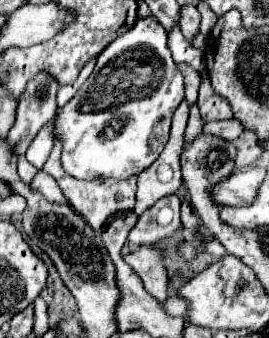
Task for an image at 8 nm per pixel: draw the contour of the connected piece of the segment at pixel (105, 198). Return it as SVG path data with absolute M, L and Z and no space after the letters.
M54 145L48 161L44 163L42 171L52 175L60 189L64 191L64 195L68 197L68 201L72 203L72 207L84 215L88 219L88 223L92 225L94 231L102 231L106 221L116 215L116 213L122 213L122 211L132 211L134 209L134 195L136 195L136 175L132 175L130 179L92 179L92 181L80 181L80 179L74 179L72 175L68 175L62 167L62 161L60 161L60 149L62 145Z

